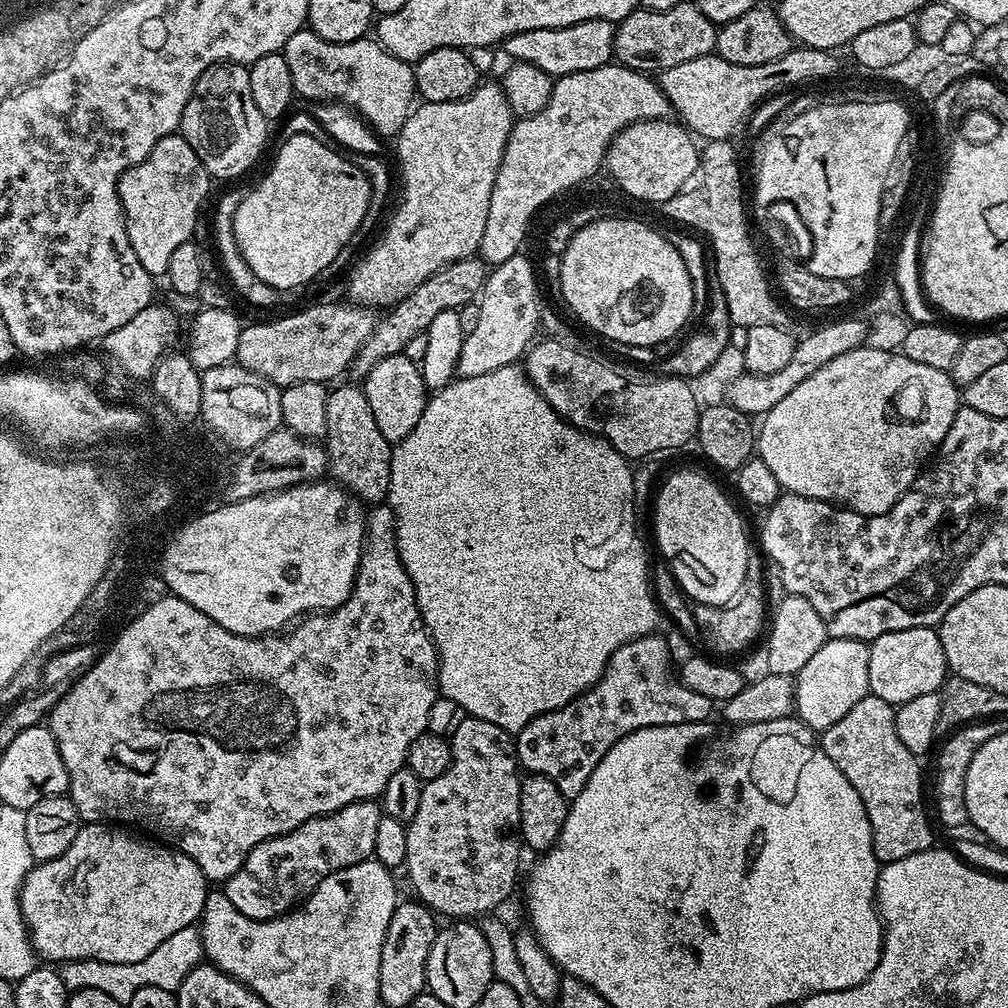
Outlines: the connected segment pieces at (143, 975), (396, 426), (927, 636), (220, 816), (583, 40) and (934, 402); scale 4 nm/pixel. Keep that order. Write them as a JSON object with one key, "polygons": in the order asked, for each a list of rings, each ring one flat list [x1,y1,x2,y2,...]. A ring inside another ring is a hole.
{"polygons":[[[199,927,178,930,178,934,170,934,158,950,146,954,142,962,102,962,101,960,74,960,65,963,59,969,62,982,66,982,69,993,78,990,102,990,102,994,110,994,114,1002,126,1006,134,993,142,990,142,986,162,986,162,990,175,992,182,986,186,974,194,970,205,959]],[[403,354,382,358,382,362,378,362,378,366,374,366,370,374,363,377,362,387,366,394,366,402,370,402,370,410,374,413,374,422,378,422,378,430,382,430,382,438,386,438,393,446,402,438,406,438,406,434,410,434,414,426,418,426,418,418,422,418,422,410,428,405,430,395,430,389,424,385,420,366,410,362,410,358]],[[936,628,894,630,871,641,868,649,870,650,868,691,871,695,882,698,882,702,893,706,905,704,914,698,922,698,922,694,939,692,950,672,946,654,942,650,940,633]],[[376,502,367,509,364,531,364,549,348,600,331,612,305,615,295,627,283,634,257,637,230,634,230,630,206,618,202,610,194,610,190,602,182,602,182,598,171,594,127,621,128,625,117,634,116,641,105,652,103,649,97,655,94,666,76,679,72,689,52,708,46,721,46,727,58,744,58,754,62,754,62,762,66,762,67,795,76,804,81,821,89,824,115,822,120,826,137,824,149,832,149,837,177,848,198,862,209,882,223,882,243,866,244,857,250,849,271,836,285,836,316,816,329,816,347,804,376,800,381,796,391,776,407,765,411,744,428,732,430,708,438,697,440,657,436,655,432,635,416,605,416,591,410,582,410,574,406,574,406,566,402,566,396,541,396,519,388,503]],[[587,20,565,28,543,28,526,30,522,34,507,36,502,48,512,55,513,61,521,60,546,70,546,74,559,78,566,74,578,74,582,70,594,70,609,63,614,56,616,29,611,20]],[[861,346,846,354,838,354,838,358,830,358,830,362,826,362,826,366,822,366,822,370,814,370,814,374,810,374,810,378,806,378,806,382,794,386,794,390,790,390,790,394,786,394,786,398,782,398,782,402,778,402,778,406,774,406,764,413,758,424,758,459,766,462,766,466,770,466,770,471,774,473,774,478,778,478,784,492,802,494,806,498,826,500,837,506,848,508,860,516,881,516,896,505,898,498,902,498,902,494,906,494,906,490,910,490,916,477,929,463,930,457,936,449,940,447,942,438,946,438,946,430,950,430,950,422,954,422,954,414,961,406,961,389,954,383,948,372,934,370,934,366,922,366,922,362,914,362,899,351,887,352]]]}

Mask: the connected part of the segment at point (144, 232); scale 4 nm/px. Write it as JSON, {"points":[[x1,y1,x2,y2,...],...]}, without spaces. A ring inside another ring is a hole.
{"points":[[173,134,156,142,154,150,142,162,130,166,120,175,118,194,124,211,126,234,138,262,154,278,167,277,170,258,178,246,193,239,196,215,208,196,210,177,202,166,194,146,186,138]]}

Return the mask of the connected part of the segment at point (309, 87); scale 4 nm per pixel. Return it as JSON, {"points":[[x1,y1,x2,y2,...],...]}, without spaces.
{"points":[[311,30,295,32,285,42,282,54,290,66,292,91,297,97,313,102,335,102,350,106,363,117,377,136,395,137,402,130,408,113,414,107,416,73,407,60,394,58,372,38,361,38,355,44,335,44]]}

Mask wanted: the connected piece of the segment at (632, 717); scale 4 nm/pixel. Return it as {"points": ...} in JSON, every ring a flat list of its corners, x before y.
{"points":[[660,634,639,636,614,650,610,654,610,662,606,662,606,670,600,675,600,681,576,700,571,700,566,706,558,710,550,710,546,714,538,714,520,732,515,733,516,758,519,767,525,773,533,776,545,776,562,790,562,794,569,798,577,796,586,786,590,774,602,762,606,750,614,746,626,734,634,730,642,730,646,726,674,726,675,724,704,724,711,714,714,702,686,686,680,681,677,669,672,668,672,652]]}

